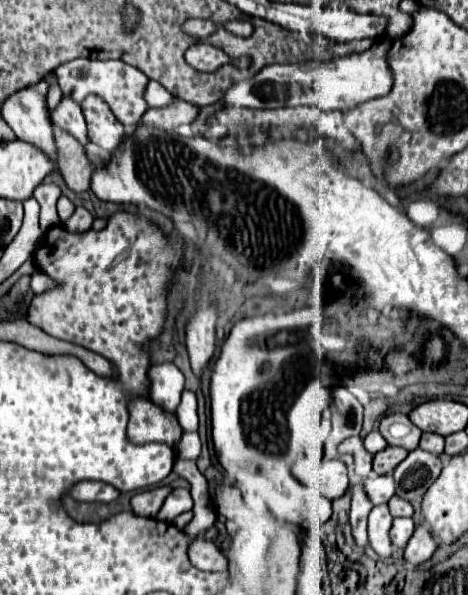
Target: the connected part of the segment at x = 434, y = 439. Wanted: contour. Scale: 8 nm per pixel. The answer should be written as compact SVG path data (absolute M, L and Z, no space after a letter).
M423 434L419 448L425 450L425 452L431 452L435 456L439 456L443 452L443 442L445 440L439 434Z

